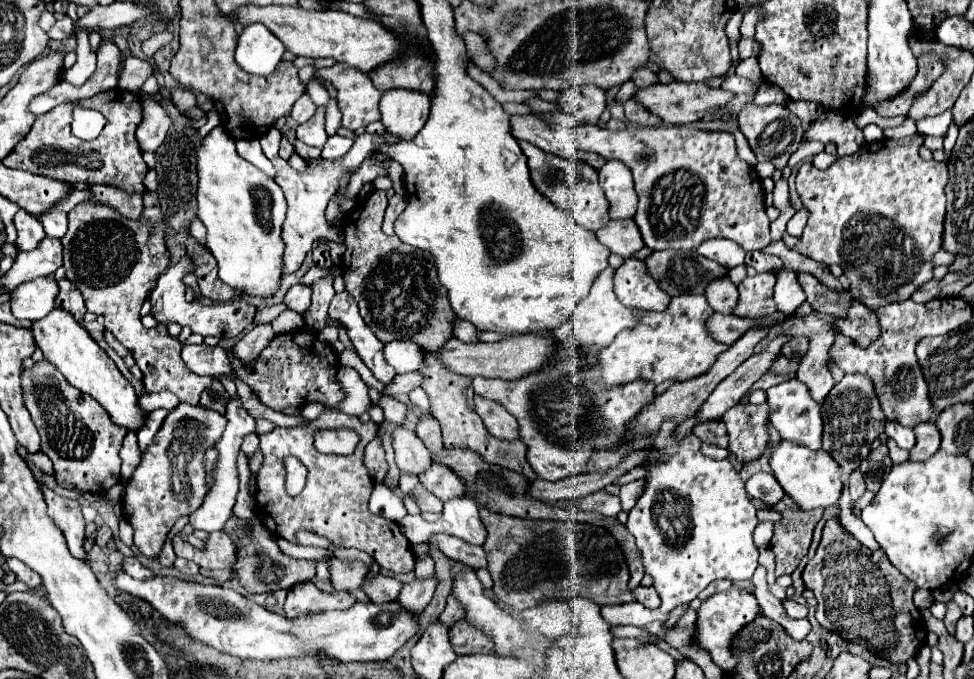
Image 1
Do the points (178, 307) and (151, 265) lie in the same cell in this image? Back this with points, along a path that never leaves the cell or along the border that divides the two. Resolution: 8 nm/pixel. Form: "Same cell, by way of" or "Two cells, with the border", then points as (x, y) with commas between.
Two cells, with the border (148, 300), (151, 292), (156, 288), (158, 277), (170, 265)

